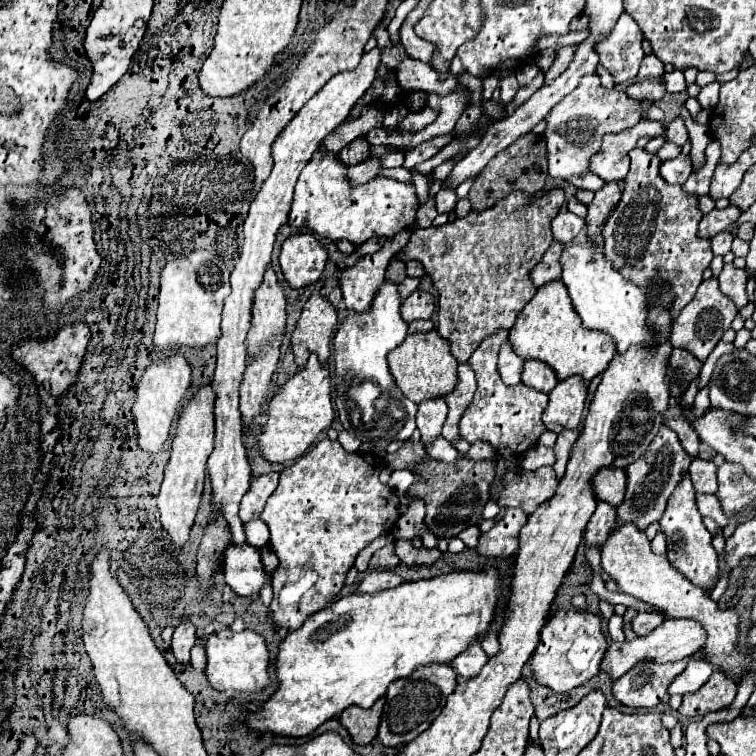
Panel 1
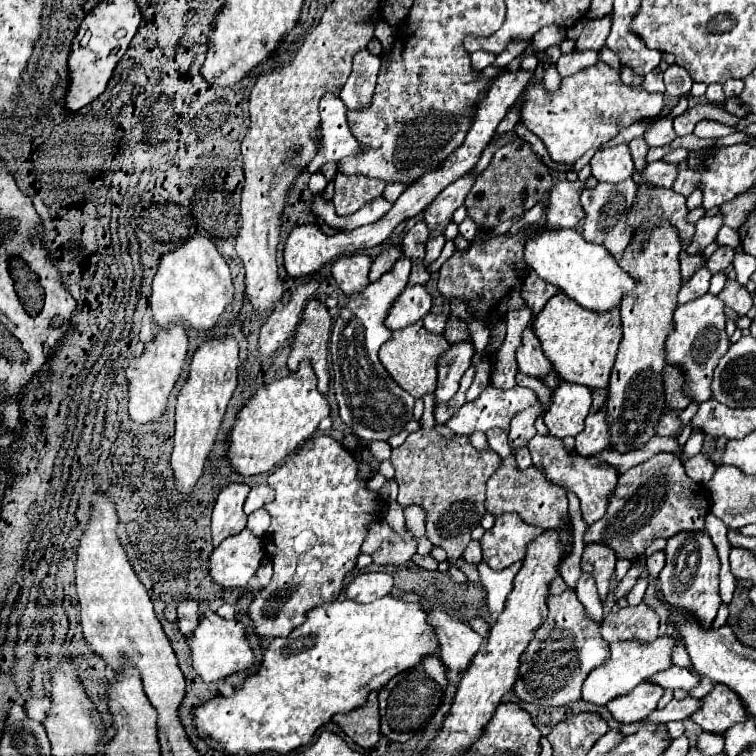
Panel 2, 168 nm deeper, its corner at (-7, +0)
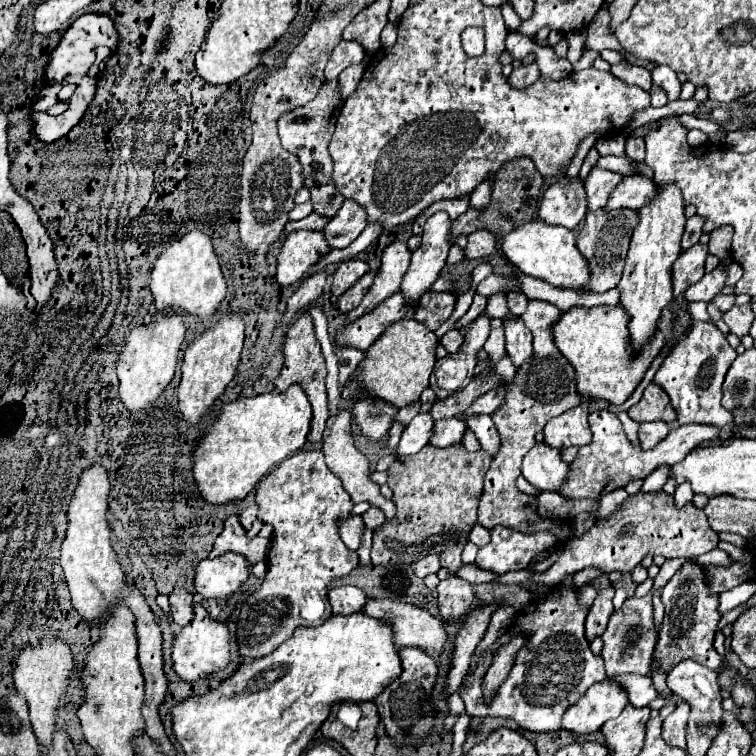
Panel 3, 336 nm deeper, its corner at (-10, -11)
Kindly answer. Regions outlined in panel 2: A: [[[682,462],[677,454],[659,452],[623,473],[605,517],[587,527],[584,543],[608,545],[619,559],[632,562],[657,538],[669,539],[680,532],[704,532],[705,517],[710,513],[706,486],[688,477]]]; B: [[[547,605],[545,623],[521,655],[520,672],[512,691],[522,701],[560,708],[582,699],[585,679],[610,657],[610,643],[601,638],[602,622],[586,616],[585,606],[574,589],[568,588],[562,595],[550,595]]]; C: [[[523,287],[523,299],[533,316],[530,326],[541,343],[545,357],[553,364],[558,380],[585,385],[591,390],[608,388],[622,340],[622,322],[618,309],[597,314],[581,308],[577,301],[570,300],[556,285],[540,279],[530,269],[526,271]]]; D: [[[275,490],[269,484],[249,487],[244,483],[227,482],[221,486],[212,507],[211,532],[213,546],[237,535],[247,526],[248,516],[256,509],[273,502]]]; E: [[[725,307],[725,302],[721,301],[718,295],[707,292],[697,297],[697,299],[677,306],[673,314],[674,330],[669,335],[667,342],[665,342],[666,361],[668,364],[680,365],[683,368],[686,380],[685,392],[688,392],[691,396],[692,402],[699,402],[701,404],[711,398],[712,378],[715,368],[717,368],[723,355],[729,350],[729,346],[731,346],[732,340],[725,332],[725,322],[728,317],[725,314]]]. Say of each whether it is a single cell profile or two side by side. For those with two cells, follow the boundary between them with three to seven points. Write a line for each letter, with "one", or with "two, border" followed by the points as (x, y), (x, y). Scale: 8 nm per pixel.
A: one
B: one
C: two, border (560, 292), (557, 292), (533, 316)
D: two, border (252, 488), (246, 495), (243, 504), (243, 510), (248, 515)
E: one

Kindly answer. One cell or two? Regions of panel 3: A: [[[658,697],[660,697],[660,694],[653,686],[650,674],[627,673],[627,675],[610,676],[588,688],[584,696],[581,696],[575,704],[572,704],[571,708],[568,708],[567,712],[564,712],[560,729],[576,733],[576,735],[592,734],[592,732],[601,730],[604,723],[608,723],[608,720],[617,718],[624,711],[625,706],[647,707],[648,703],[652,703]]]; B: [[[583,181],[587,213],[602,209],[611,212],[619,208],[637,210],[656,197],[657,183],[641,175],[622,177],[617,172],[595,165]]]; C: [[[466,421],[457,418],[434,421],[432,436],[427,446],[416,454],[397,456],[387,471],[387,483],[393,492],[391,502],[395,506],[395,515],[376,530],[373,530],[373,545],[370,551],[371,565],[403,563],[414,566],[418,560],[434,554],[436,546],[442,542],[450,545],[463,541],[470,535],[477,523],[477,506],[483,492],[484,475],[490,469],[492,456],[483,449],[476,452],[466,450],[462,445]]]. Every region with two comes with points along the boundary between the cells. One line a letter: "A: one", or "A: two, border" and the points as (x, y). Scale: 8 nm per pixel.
A: two, border (606, 679), (616, 681), (622, 687), (628, 704)
B: two, border (623, 177), (613, 188), (602, 208)
C: two, border (461, 443), (452, 443), (446, 447), (428, 444)

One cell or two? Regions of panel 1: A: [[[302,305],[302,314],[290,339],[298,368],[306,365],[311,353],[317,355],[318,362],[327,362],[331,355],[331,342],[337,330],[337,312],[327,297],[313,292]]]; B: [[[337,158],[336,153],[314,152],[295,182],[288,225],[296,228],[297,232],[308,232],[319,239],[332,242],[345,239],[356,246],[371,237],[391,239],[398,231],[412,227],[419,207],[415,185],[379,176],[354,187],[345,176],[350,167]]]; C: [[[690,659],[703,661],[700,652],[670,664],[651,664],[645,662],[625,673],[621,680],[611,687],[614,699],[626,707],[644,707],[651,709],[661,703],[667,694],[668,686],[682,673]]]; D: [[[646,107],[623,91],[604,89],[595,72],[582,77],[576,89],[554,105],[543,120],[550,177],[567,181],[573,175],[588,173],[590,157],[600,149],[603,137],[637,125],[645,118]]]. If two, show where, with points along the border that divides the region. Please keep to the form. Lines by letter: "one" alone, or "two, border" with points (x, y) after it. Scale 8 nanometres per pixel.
A: one
B: one
C: one
D: one

